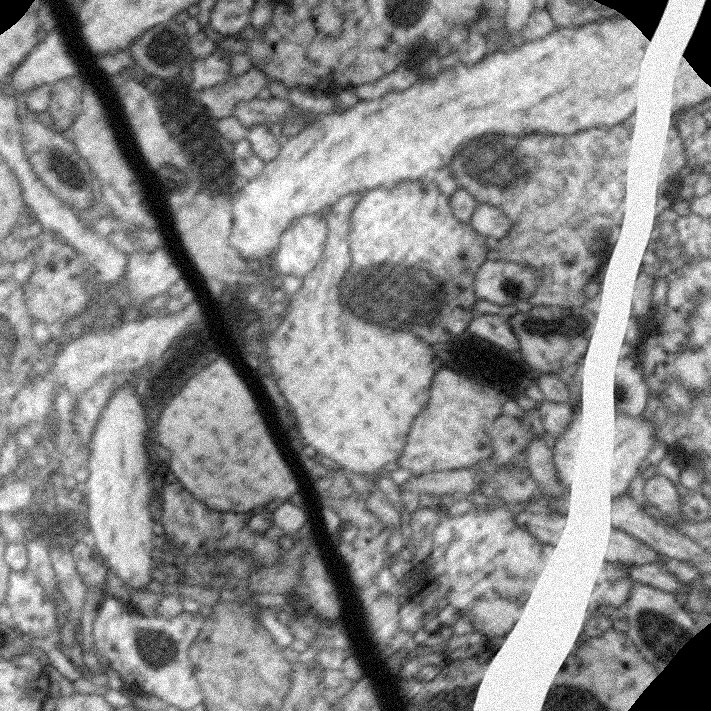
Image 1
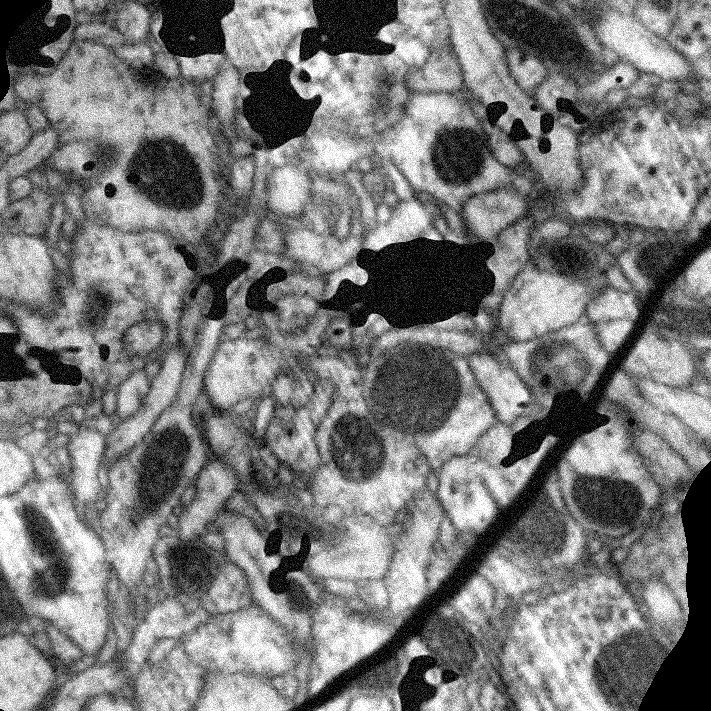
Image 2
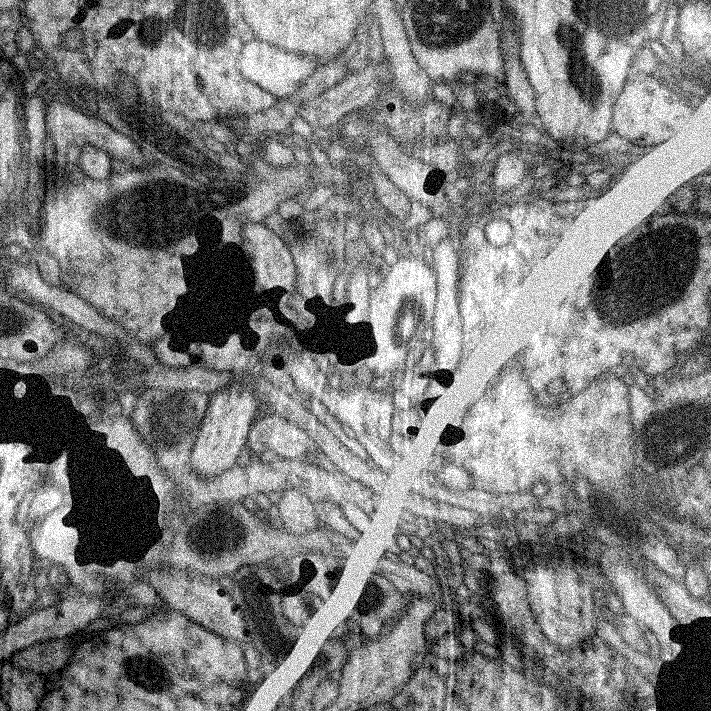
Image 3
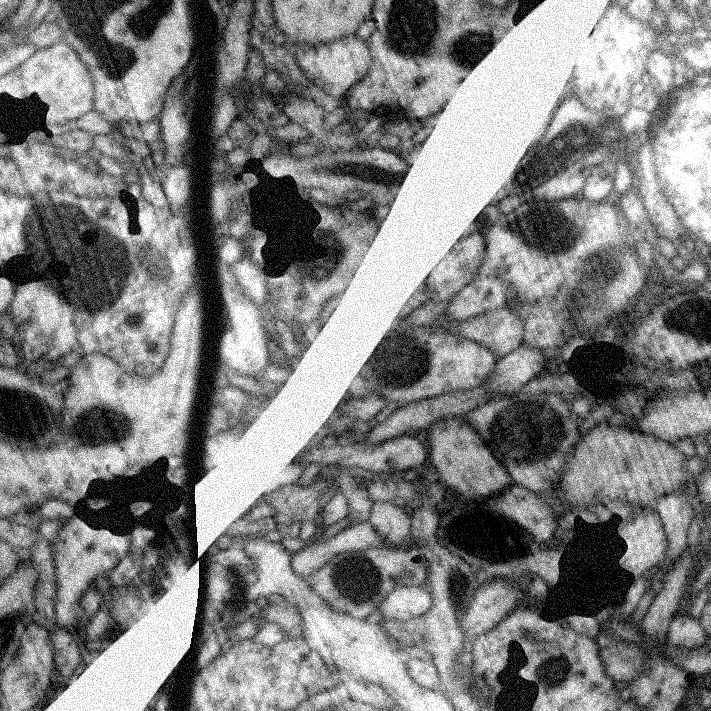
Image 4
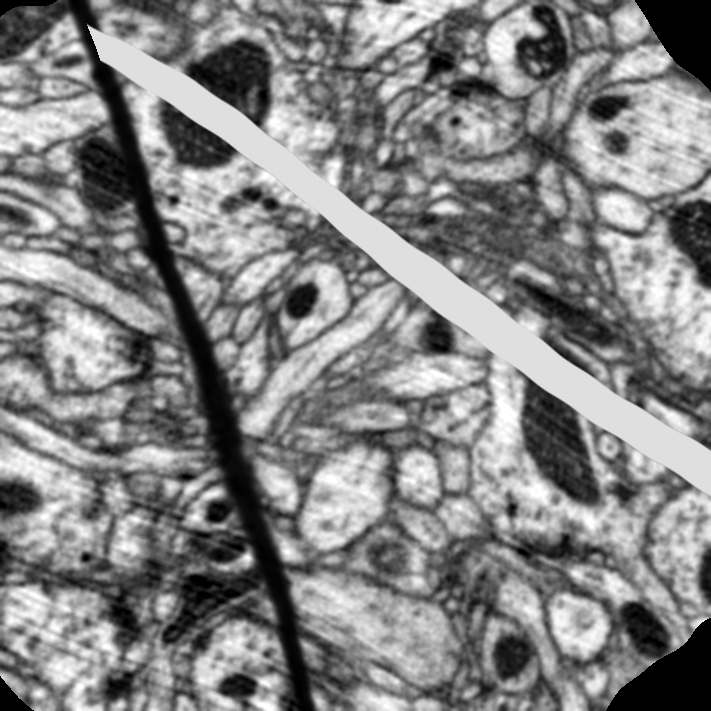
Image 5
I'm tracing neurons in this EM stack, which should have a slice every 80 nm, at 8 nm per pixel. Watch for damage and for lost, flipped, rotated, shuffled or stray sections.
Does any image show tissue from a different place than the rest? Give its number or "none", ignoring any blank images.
1

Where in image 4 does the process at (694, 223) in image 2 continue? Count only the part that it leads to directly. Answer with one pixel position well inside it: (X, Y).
(622, 663)

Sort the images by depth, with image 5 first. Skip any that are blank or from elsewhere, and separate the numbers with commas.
5, 3, 4, 2

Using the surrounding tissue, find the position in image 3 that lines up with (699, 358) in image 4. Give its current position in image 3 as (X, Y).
(21, 363)

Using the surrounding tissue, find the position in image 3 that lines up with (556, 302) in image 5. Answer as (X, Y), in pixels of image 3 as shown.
(242, 173)

